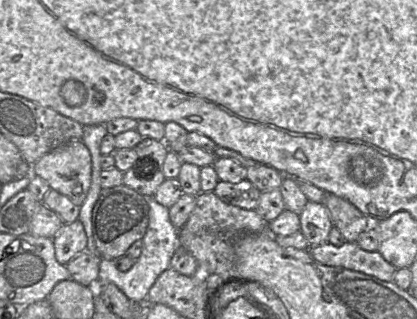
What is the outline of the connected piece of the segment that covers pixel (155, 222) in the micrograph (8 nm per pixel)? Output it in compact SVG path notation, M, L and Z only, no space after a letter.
M146 197L149 204L149 223L142 238L142 252L128 271L119 271L112 259L101 259L98 285L115 284L134 303L145 303L148 292L159 275L170 267L170 261L181 247L179 230L171 223L169 208L159 204L154 197Z

